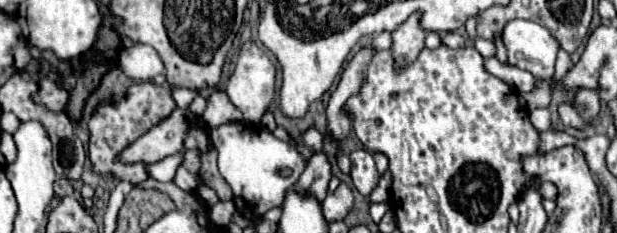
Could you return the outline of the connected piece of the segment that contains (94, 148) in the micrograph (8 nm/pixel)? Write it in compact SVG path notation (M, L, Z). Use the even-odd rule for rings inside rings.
M152 82L131 85L125 97L117 103L101 103L89 119L89 159L91 159L91 165L97 165L97 169L93 167L93 171L111 175L121 181L129 181L133 185L143 183L149 177L147 165L145 163L121 163L117 161L117 157L123 149L127 149L135 139L145 135L161 119L169 117L176 108L177 105L172 98L172 88ZM107 167L117 167L117 173L113 173L115 169L107 169Z

